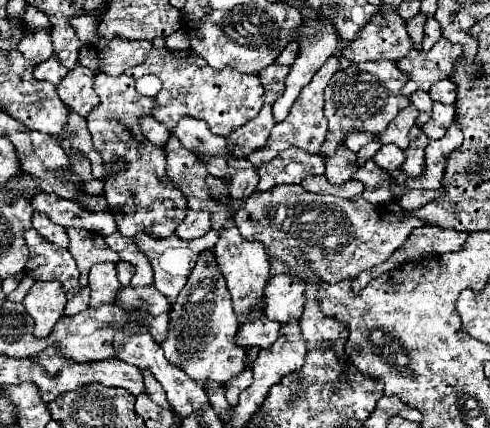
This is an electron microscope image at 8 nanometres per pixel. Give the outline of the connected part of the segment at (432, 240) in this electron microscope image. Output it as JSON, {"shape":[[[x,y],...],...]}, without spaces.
{"shape":[[[433,225],[419,227],[419,229],[411,231],[411,235],[403,243],[403,247],[399,247],[387,261],[383,261],[381,265],[375,265],[369,271],[363,271],[359,277],[355,277],[353,293],[357,295],[371,279],[375,279],[387,271],[393,271],[395,267],[399,267],[403,263],[419,261],[419,259],[425,259],[431,255],[461,251],[467,243],[467,237],[469,237],[469,233],[465,233],[465,231],[441,229],[441,227],[433,227]]]}

